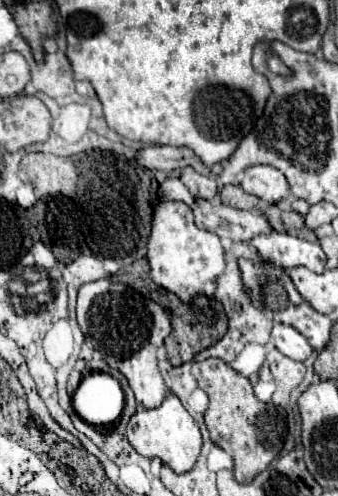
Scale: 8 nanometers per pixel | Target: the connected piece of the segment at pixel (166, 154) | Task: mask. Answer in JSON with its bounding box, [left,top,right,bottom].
[135,145,211,175]

